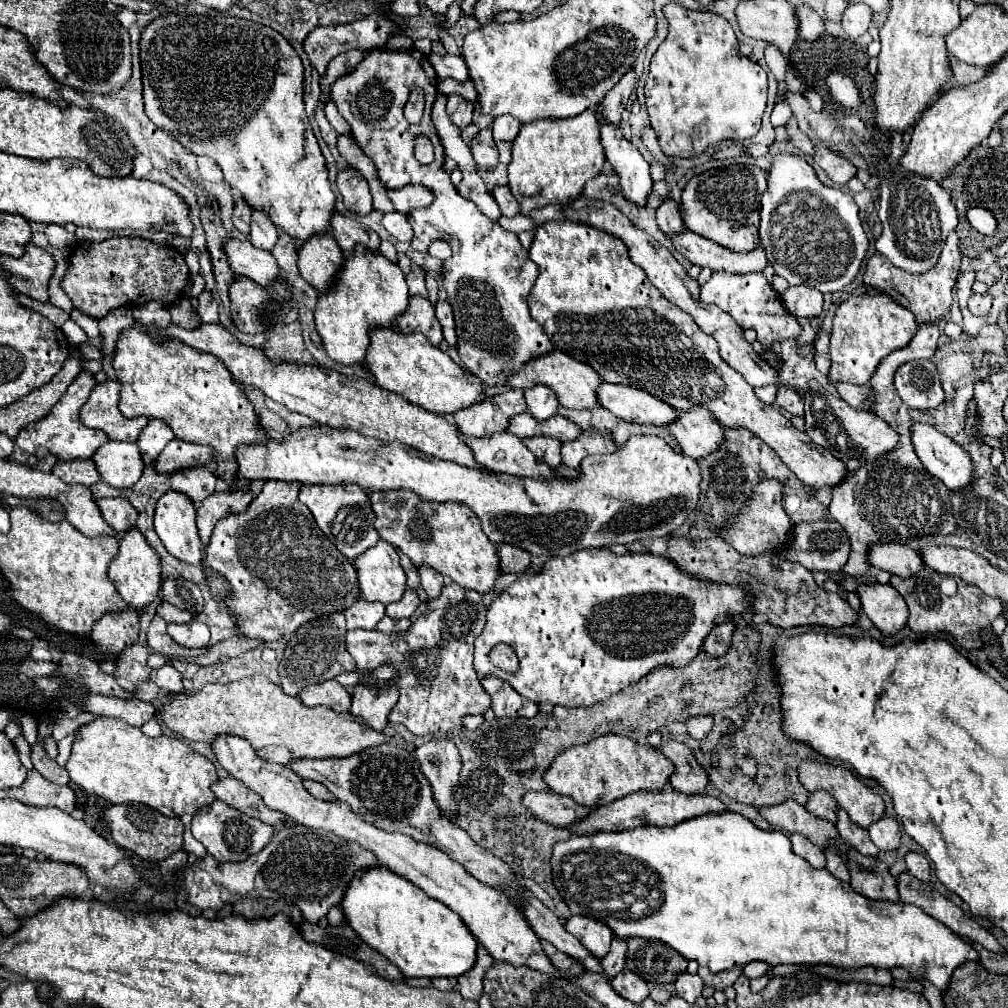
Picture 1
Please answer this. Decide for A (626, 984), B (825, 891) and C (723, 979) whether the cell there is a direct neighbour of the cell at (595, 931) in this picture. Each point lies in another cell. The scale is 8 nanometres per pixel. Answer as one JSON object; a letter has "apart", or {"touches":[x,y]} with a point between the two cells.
{"A":"apart","B":{"touches":[596,920]},"C":"apart"}

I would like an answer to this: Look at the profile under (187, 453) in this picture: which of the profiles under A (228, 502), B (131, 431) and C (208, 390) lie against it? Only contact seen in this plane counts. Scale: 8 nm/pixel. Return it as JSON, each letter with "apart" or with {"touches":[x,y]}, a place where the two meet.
{"A":"apart","B":"apart","C":{"touches":[200,444]}}

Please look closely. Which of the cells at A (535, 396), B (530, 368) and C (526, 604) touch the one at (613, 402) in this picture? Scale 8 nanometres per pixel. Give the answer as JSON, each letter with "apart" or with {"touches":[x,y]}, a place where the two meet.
{"A":"apart","B":{"touches":[596,391]},"C":"apart"}

